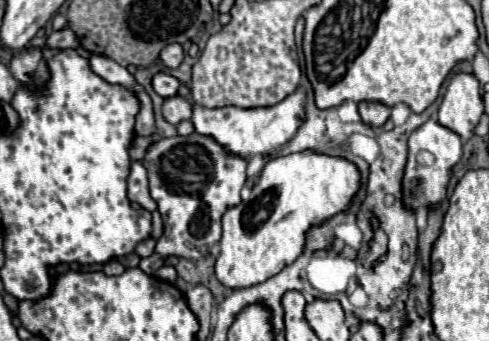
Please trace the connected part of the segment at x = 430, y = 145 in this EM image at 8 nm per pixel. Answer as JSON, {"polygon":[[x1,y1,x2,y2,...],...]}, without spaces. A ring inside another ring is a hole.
{"polygon":[[430,119,422,127,418,127,408,139,408,163,402,177,402,203,406,209,416,211,420,207,440,207,446,197,446,187,452,177,452,167,462,157,462,141,460,137,442,127,438,121]]}

